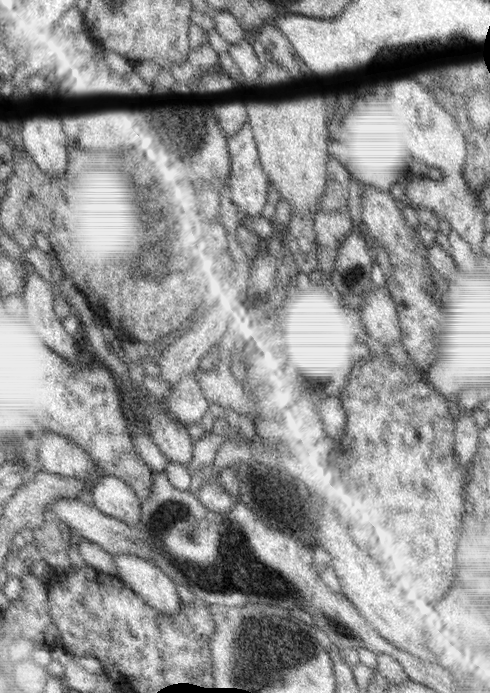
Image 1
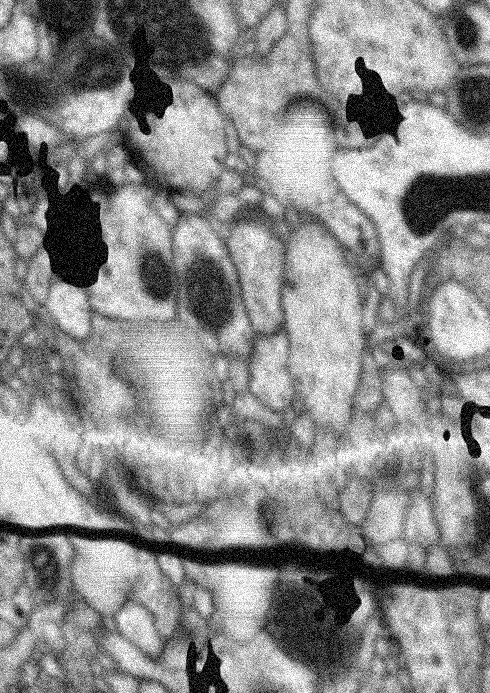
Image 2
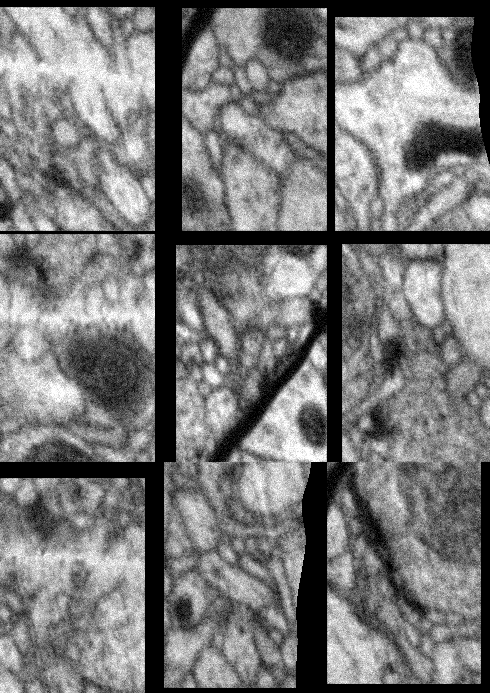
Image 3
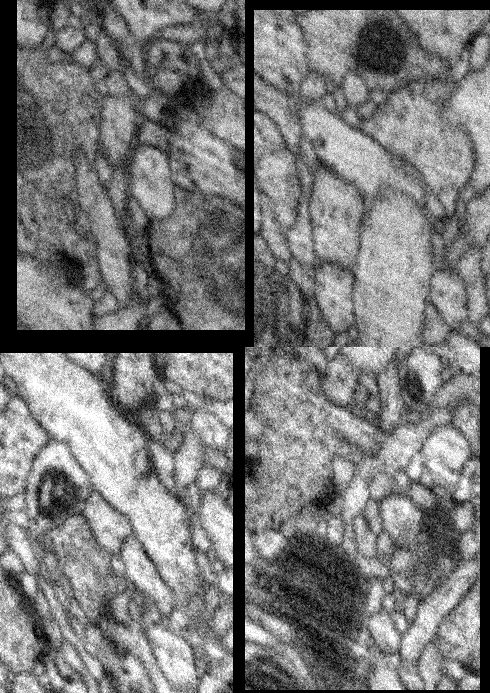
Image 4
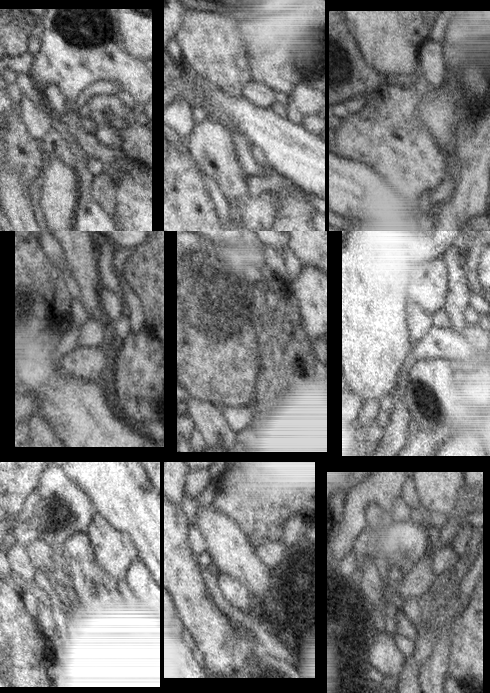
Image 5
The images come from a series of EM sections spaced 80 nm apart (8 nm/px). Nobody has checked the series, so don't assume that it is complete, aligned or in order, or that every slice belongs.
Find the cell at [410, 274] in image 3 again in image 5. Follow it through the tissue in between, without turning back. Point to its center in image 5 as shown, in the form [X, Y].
[314, 290]

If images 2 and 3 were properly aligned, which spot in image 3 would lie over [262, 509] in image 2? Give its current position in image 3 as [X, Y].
[397, 409]

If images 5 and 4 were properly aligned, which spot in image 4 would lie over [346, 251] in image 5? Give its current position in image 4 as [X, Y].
[367, 254]

